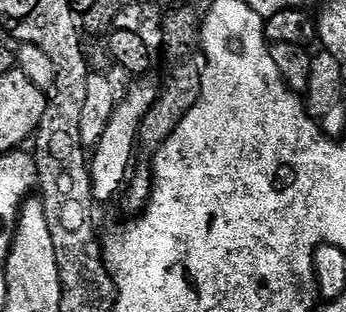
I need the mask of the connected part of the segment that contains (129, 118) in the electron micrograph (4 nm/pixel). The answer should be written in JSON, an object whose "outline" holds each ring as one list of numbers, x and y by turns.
{"outline":[[138,79,134,86,126,93,126,98,115,104,112,115,108,119,108,125,104,127,104,135,100,135,98,144,89,158,90,178,92,179,92,191,95,202,110,201,123,192,131,172,130,160,134,157,134,149,138,145,138,128,144,119,144,115,152,107,152,103,158,97,159,86,150,81]]}

